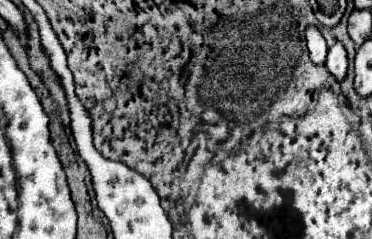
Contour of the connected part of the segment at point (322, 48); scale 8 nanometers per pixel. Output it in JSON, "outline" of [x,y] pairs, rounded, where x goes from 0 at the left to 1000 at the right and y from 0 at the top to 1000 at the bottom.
{"outline":[[[828,113],[823,121],[823,180],[828,180],[828,213],[833,213],[833,247],[844,272],[871,272],[876,264],[876,230],[882,230],[882,188],[871,172],[871,155],[860,146],[855,121]]]}

